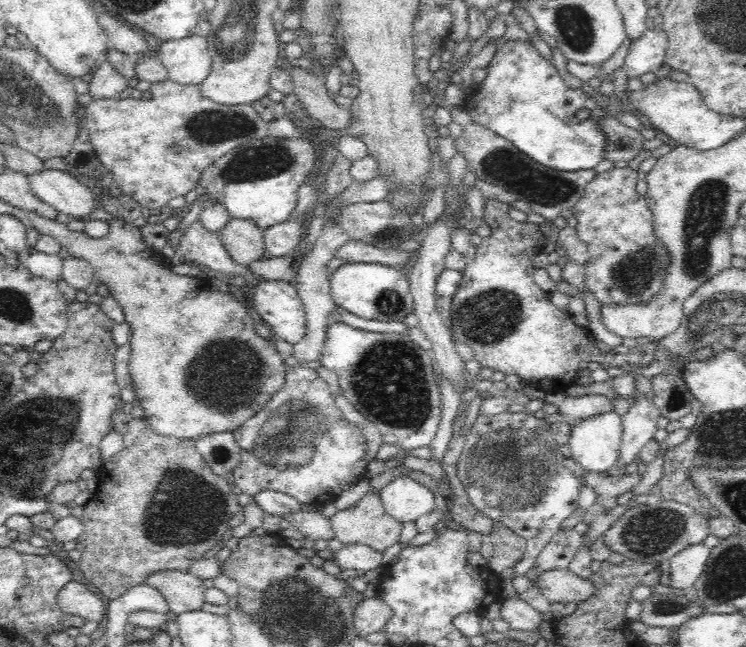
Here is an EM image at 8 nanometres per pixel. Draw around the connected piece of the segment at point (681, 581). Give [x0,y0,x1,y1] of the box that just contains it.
[669,543,711,592]

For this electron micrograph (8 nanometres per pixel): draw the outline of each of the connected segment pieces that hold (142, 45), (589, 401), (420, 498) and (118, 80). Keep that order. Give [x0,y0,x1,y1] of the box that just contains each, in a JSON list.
[[97,14,148,56],[546,394,614,422],[380,476,434,522],[89,62,128,100]]

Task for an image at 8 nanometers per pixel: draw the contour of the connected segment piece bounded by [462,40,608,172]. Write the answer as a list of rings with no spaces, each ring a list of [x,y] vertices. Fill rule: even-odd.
[[[503,40],[501,49],[493,56],[486,71],[486,80],[468,93],[462,106],[476,124],[481,124],[496,132],[498,136],[506,138],[526,156],[548,168],[568,172],[590,170],[607,159],[608,137],[600,128],[601,122],[608,116],[606,108],[598,105],[598,101],[581,88],[569,87],[556,67],[542,57],[534,45],[523,41]],[[578,108],[592,110],[591,119],[587,122],[578,122],[574,117],[574,112]]]

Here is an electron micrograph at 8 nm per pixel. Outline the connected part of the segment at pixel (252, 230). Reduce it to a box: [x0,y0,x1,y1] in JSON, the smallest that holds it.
[218,218,265,264]

